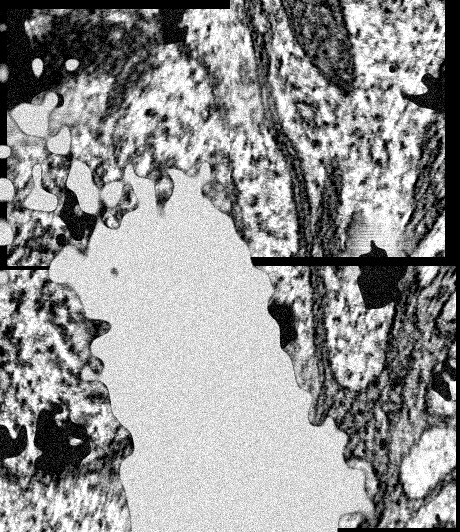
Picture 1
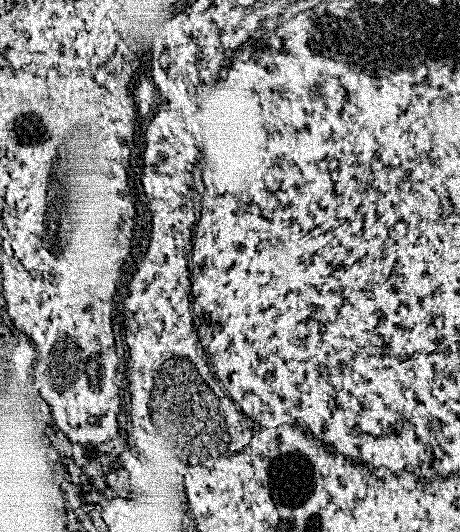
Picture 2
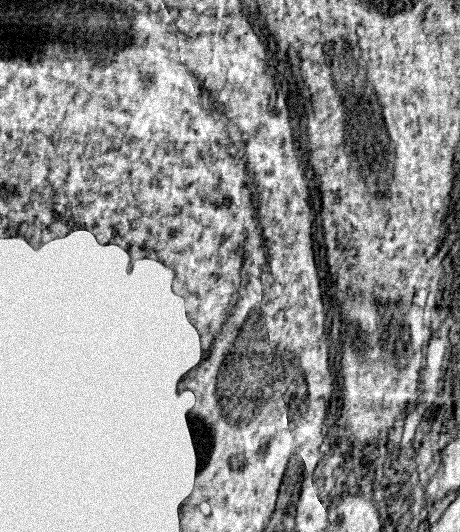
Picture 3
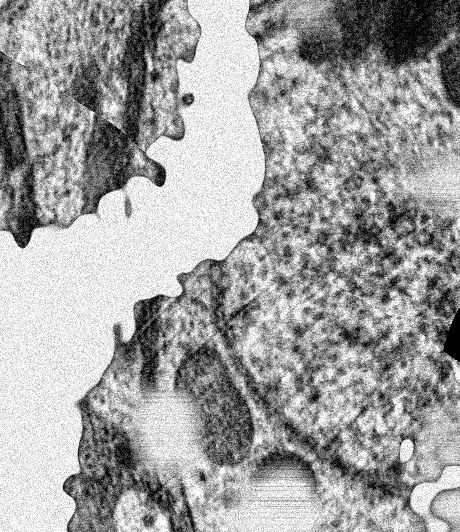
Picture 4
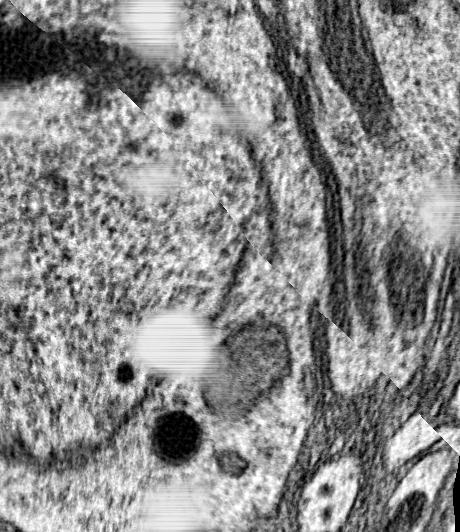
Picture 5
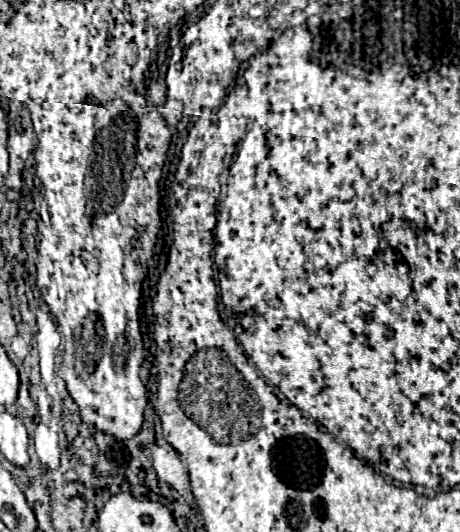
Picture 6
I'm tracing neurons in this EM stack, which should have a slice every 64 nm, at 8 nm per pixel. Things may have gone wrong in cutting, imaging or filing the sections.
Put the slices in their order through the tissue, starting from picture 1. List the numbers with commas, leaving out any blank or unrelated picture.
1, 5, 3, 4, 6, 2

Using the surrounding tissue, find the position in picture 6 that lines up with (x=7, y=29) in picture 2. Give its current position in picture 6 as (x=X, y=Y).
(x=4, y=31)

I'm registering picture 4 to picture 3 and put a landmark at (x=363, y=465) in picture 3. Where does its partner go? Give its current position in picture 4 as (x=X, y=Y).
(x=127, y=453)

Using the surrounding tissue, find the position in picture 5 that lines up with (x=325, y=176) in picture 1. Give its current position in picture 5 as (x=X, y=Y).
(x=358, y=184)

